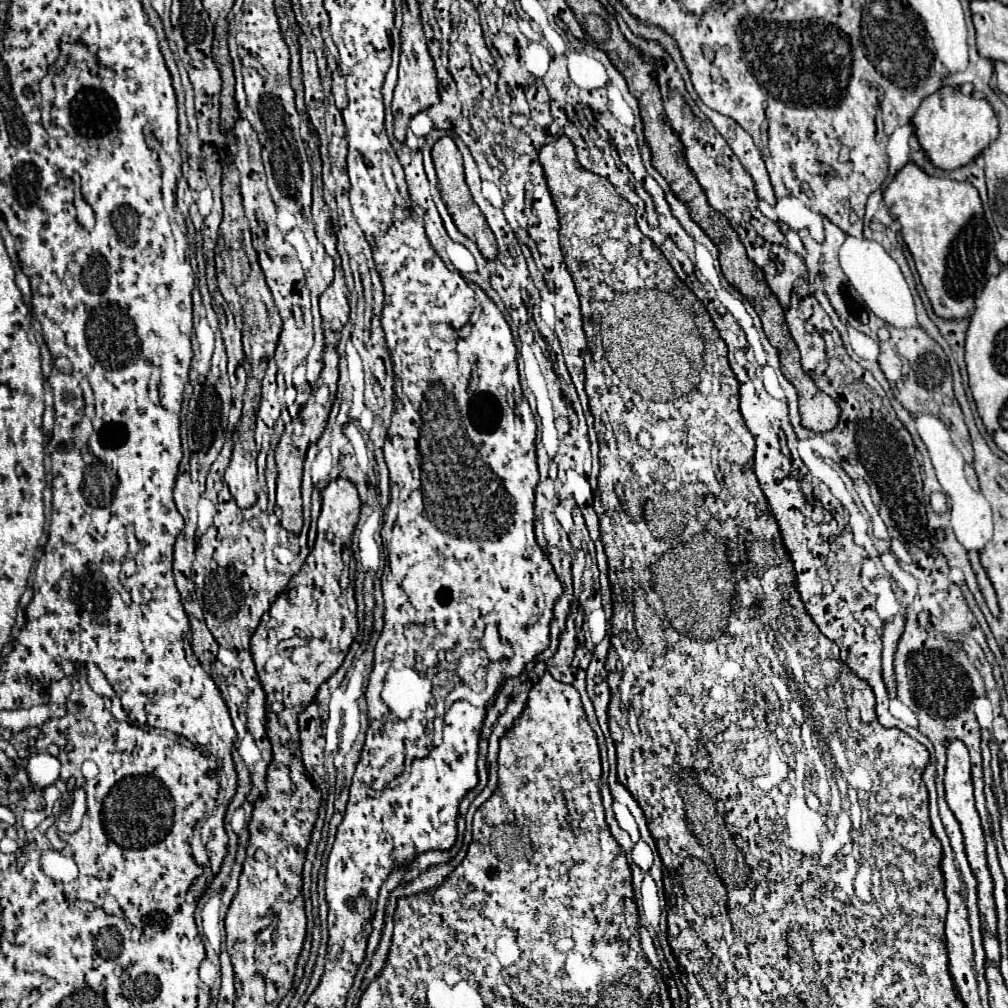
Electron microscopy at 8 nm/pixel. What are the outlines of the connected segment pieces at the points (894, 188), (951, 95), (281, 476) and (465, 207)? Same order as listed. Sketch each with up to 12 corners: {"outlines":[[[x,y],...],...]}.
{"outlines":[[[906,163],[884,187],[938,317],[964,319],[994,237],[976,187]],[[942,87],[912,117],[930,161],[968,165],[998,137],[986,99]],[[294,421],[276,447],[276,517],[302,529],[302,465],[310,435]],[[452,137],[432,147],[442,201],[462,235],[496,259],[498,243],[464,181]]]}

